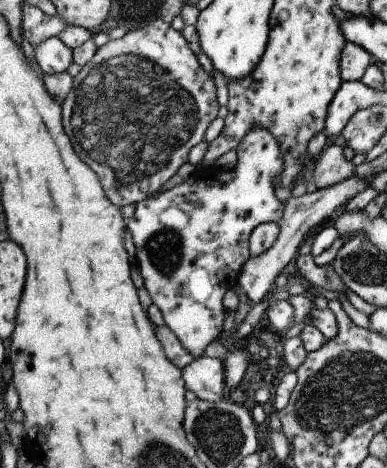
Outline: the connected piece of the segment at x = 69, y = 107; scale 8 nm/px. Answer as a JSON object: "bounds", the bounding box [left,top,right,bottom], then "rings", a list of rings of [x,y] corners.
{"bounds":[63,18,219,208],"rings":[[[163,18],[155,20],[153,24],[145,25],[134,31],[129,31],[120,39],[107,41],[102,47],[98,48],[97,54],[82,66],[82,69],[74,77],[75,86],[67,96],[67,102],[63,104],[63,126],[67,128],[67,134],[71,136],[71,142],[75,144],[75,152],[79,152],[79,156],[83,156],[83,160],[87,160],[87,164],[91,164],[91,168],[95,168],[95,172],[99,172],[99,176],[103,176],[103,188],[107,190],[107,196],[111,196],[111,202],[119,208],[125,206],[136,206],[157,194],[157,190],[179,172],[179,168],[183,164],[189,162],[189,152],[205,140],[205,132],[209,128],[209,124],[219,116],[219,98],[217,98],[217,86],[213,82],[211,75],[207,74],[197,58],[197,54],[190,46],[190,41],[183,36],[182,31],[177,31],[170,23],[165,22]]]}

